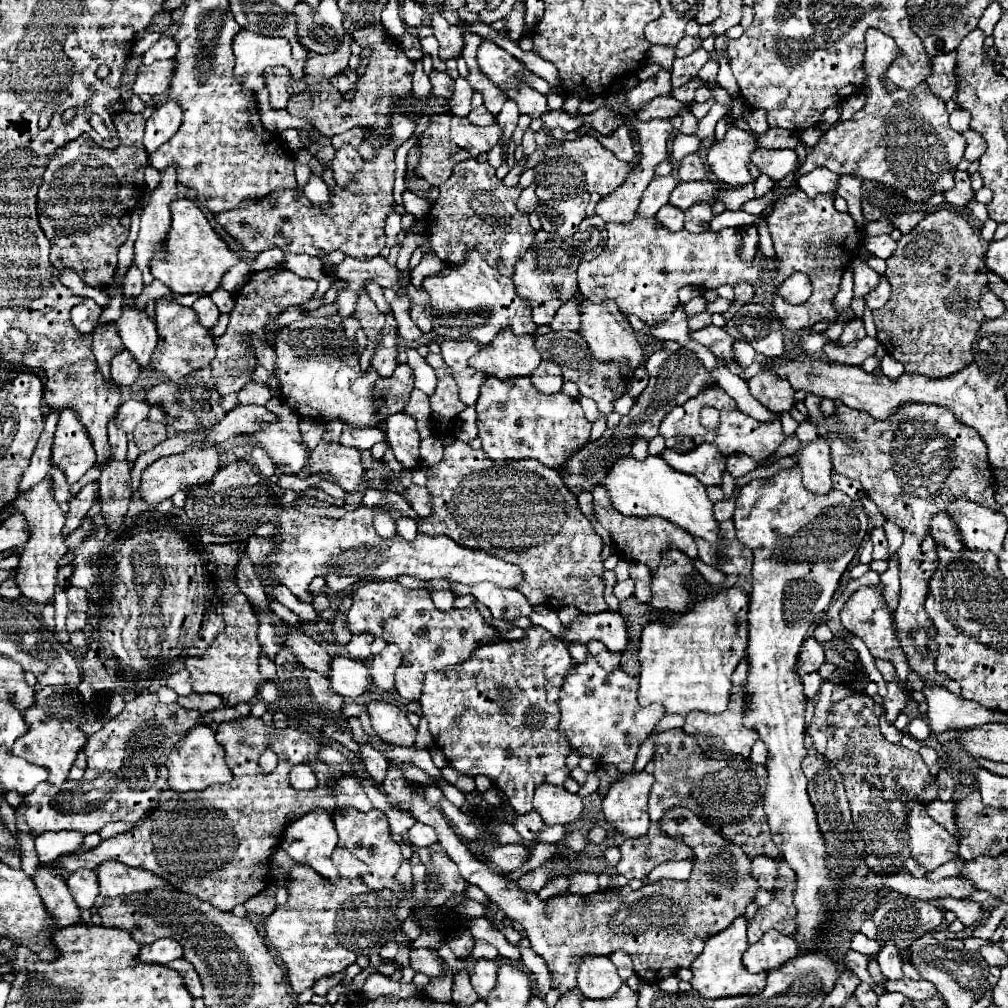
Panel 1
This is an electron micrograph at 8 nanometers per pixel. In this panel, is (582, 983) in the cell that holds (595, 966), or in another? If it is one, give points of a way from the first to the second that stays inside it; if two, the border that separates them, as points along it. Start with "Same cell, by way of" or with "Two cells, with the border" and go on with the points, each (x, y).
Same cell, by way of (585, 970)

